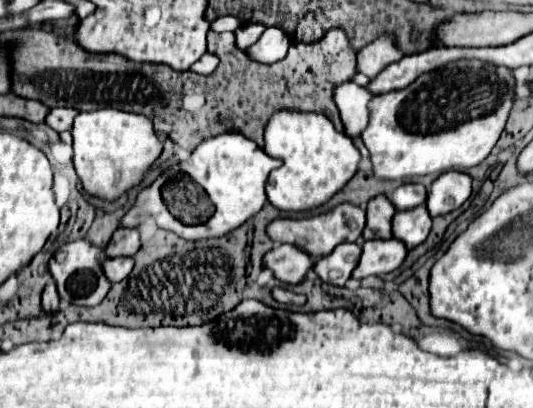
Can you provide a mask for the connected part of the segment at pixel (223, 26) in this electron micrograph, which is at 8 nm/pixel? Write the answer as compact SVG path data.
M219 17L211 23L213 31L235 31L239 27L239 21L235 17Z

